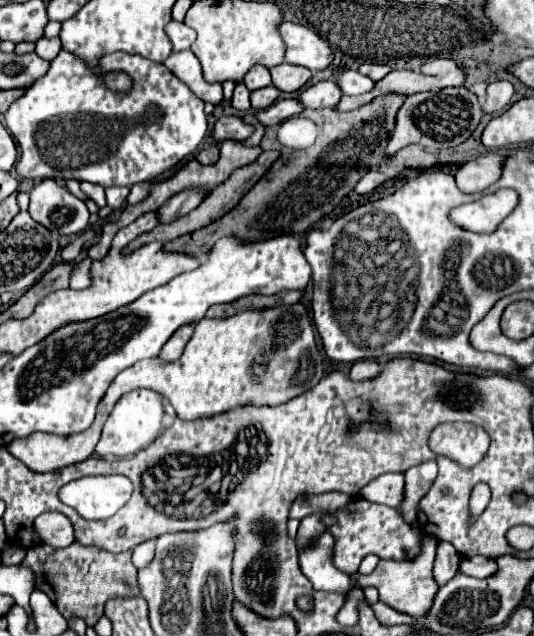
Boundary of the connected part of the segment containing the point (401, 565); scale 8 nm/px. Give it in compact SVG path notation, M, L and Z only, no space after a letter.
M425 534L421 538L421 552L415 558L411 558L411 560L381 560L371 574L353 572L351 574L353 586L357 586L357 588L369 588L369 586L377 588L379 600L385 602L387 606L395 608L397 612L403 612L403 614L413 616L413 618L427 616L427 612L433 606L435 594L439 590L439 584L435 582L433 572L431 572L433 558L435 558L435 542L437 540L433 536Z

